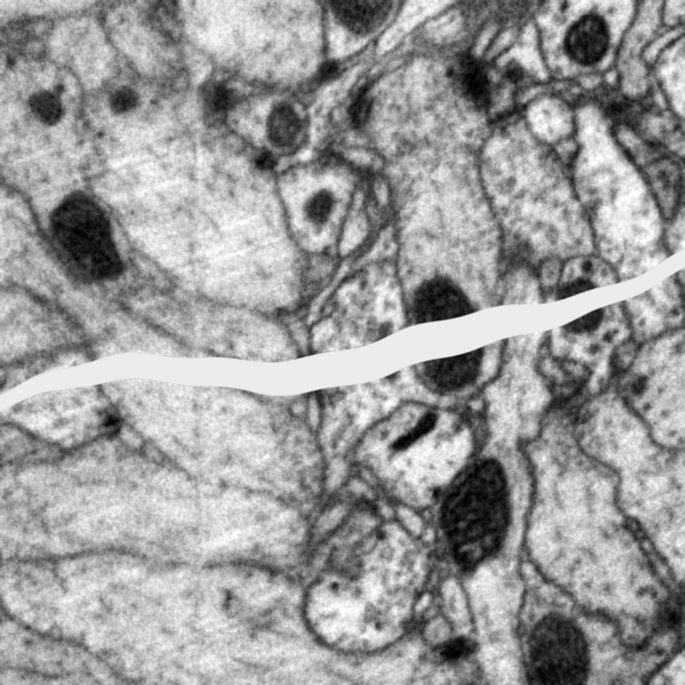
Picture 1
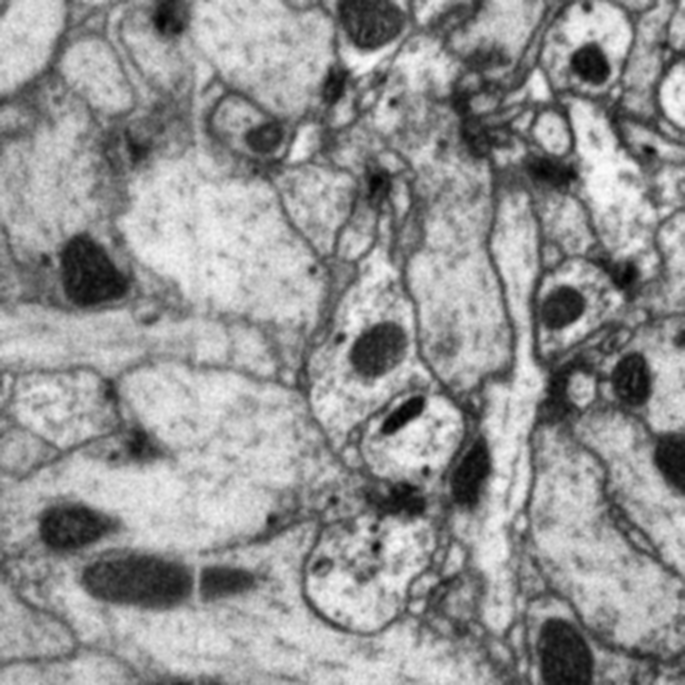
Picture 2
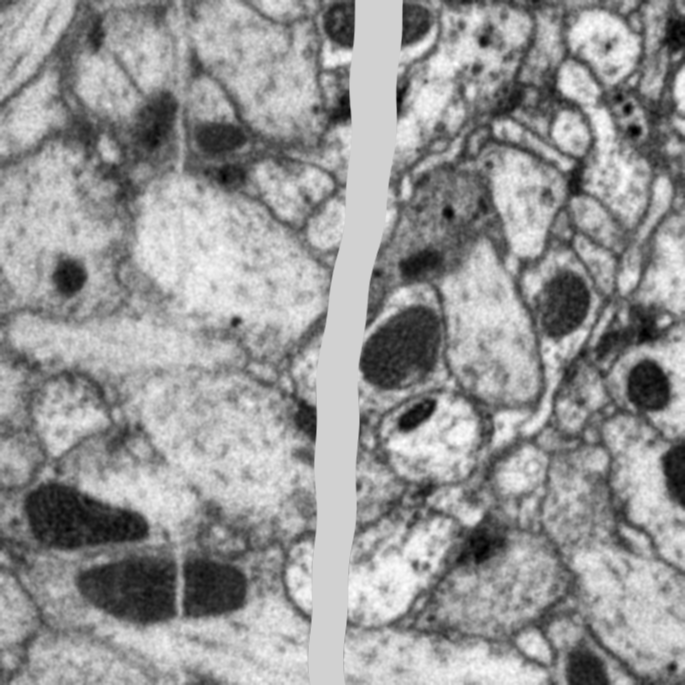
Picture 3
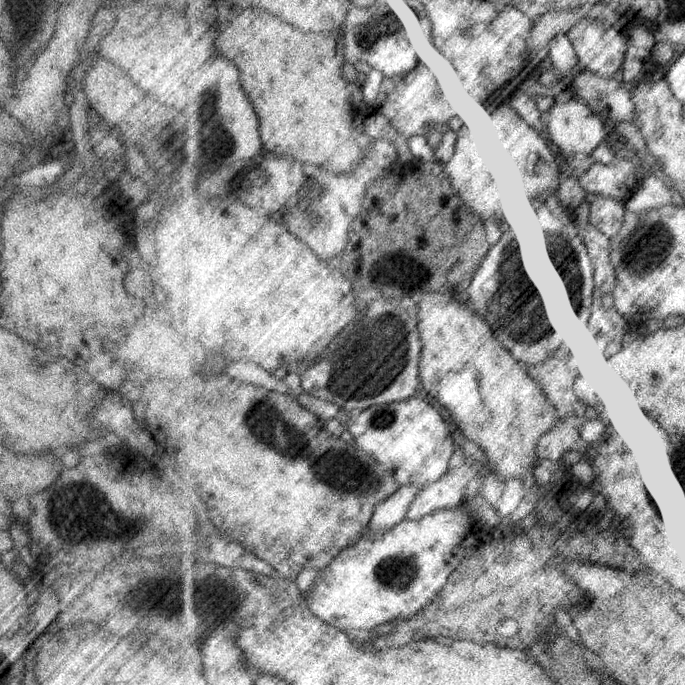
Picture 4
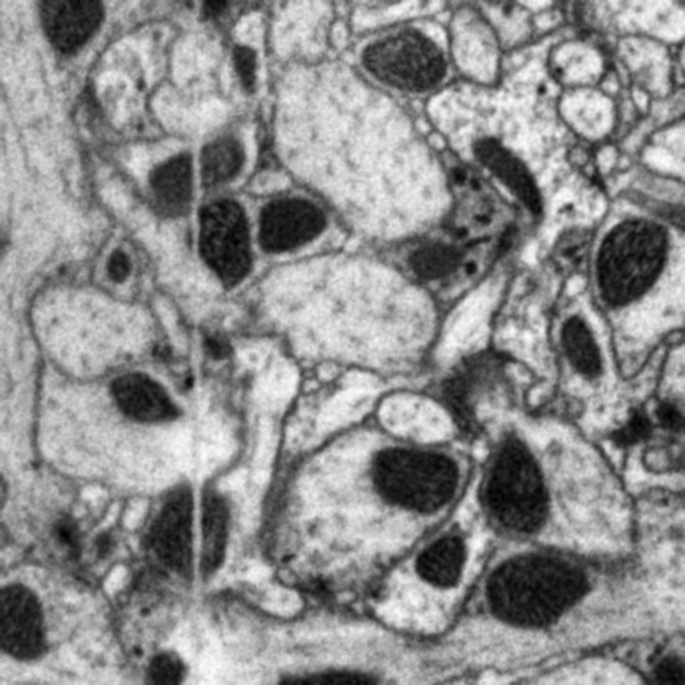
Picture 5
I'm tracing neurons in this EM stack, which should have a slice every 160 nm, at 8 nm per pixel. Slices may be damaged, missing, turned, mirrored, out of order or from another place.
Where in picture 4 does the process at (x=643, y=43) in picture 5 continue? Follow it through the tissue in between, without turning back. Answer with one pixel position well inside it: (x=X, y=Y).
(x=671, y=138)

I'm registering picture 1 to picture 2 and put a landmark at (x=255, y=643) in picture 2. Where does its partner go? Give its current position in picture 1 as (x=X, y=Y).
(x=257, y=654)

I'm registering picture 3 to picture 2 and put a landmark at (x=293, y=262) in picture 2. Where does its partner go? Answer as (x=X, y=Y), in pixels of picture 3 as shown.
(x=278, y=262)

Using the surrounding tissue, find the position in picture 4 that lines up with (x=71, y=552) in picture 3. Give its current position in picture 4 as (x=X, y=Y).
(x=76, y=556)

